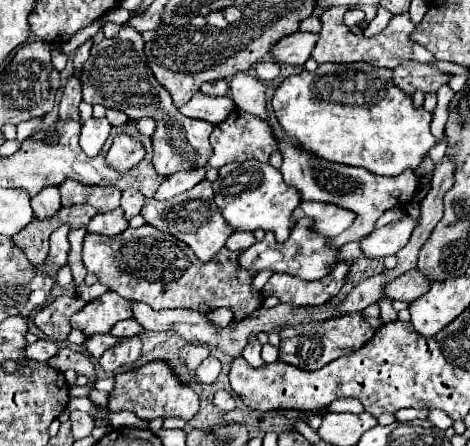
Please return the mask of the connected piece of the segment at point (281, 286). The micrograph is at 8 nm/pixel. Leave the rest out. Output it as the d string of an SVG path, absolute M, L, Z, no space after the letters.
M335 263L331 273L317 281L305 281L295 279L291 275L271 275L271 279L263 287L263 295L271 297L275 295L281 303L289 303L293 307L315 307L323 305L325 301L333 299L345 281L345 275L349 271L347 263Z

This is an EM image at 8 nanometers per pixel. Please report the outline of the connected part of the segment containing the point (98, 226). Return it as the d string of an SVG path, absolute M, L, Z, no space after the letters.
M115 209L109 213L99 213L95 215L89 225L87 225L87 233L97 233L97 235L119 235L127 229L127 219L123 219L123 211Z

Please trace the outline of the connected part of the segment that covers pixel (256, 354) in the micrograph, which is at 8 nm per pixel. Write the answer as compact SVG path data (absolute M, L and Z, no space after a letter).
M251 339L251 343L247 345L247 351L243 351L243 357L247 359L247 363L251 367L259 367L265 365L265 361L261 359L261 343L257 339Z

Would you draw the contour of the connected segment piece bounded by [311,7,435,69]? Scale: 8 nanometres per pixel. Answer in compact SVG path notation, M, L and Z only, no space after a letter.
M331 7L327 11L321 13L321 31L319 31L319 41L317 45L313 47L311 51L311 57L317 61L317 63L355 63L355 61L365 61L373 67L387 67L387 69L393 69L397 67L399 63L405 63L405 61L419 61L419 63L429 63L433 61L435 57L423 47L423 45L417 45L413 43L411 39L411 33L415 29L415 25L411 23L409 15L403 13L403 15L393 15L391 21L387 23L387 27L373 35L373 37L365 37L363 33L353 33L345 23L343 23L343 17L339 15L339 9L347 9L347 7Z

